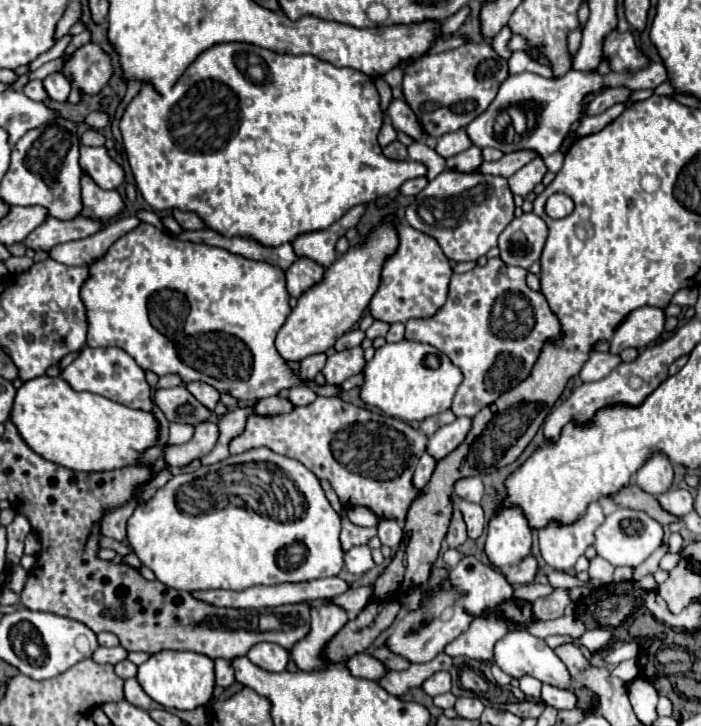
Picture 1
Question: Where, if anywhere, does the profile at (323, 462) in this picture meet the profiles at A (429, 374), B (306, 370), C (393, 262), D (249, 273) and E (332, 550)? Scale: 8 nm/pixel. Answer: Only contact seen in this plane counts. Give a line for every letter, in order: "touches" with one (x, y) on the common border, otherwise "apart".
A: touches (397, 418)
B: apart
C: apart
D: touches (329, 396)
E: touches (281, 454)

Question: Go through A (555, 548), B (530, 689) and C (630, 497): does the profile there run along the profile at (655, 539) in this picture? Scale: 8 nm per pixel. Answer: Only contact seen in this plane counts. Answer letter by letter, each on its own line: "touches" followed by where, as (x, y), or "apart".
A: touches (596, 528)
B: apart
C: touches (644, 512)

